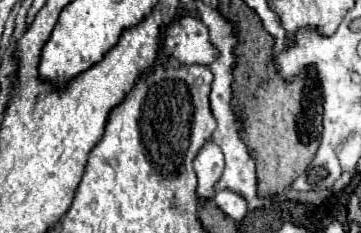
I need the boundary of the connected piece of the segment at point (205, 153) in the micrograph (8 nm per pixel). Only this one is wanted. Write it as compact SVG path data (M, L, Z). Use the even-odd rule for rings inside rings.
M208 140L194 158L194 170L198 176L198 198L206 200L214 196L214 184L220 180L224 168L222 150L214 140Z

